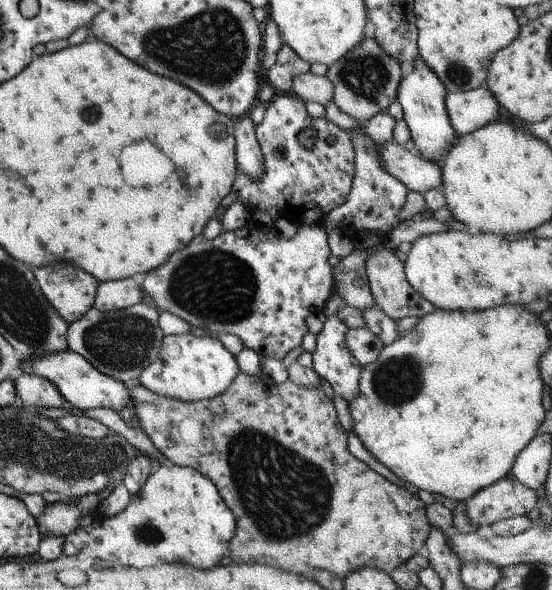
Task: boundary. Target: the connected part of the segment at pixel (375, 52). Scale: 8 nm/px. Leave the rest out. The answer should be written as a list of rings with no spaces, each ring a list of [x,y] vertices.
[[[363,37],[355,48],[327,66],[325,76],[332,84],[331,100],[335,106],[358,123],[364,123],[396,100],[398,82],[403,75],[395,57],[389,56],[374,38]]]

